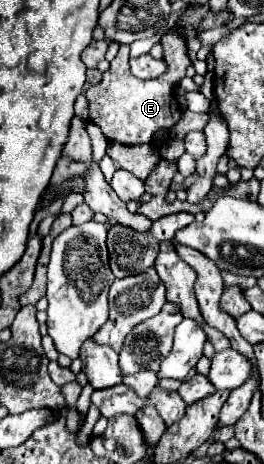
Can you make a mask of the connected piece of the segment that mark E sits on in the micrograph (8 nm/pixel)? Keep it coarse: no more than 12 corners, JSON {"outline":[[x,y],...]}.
{"outline":[[163,36],[169,66],[131,76],[130,45],[85,92],[109,142],[149,144],[181,118],[173,86],[191,64],[183,36]]}

